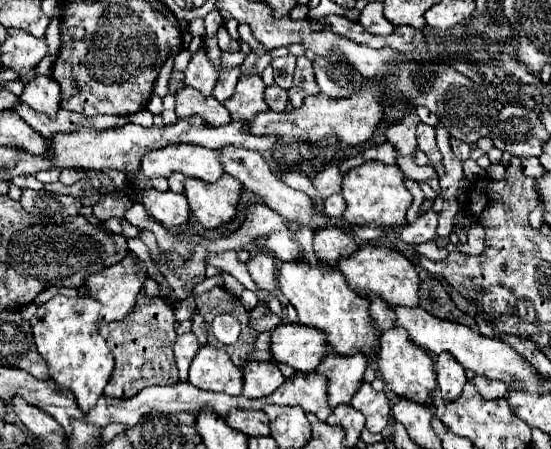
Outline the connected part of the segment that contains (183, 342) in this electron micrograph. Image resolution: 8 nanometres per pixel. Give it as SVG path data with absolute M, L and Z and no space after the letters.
M186 332L186 334L180 334L176 338L176 344L174 344L174 358L176 358L176 366L180 370L180 380L186 380L188 378L188 366L192 362L192 358L196 356L200 344L196 340L196 336L192 332Z

